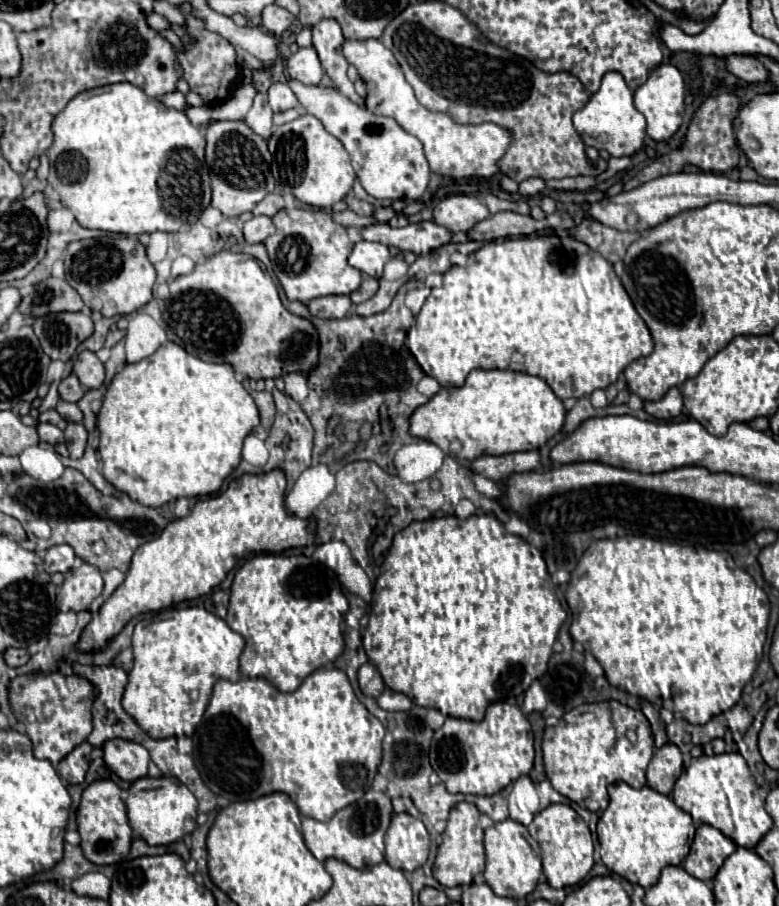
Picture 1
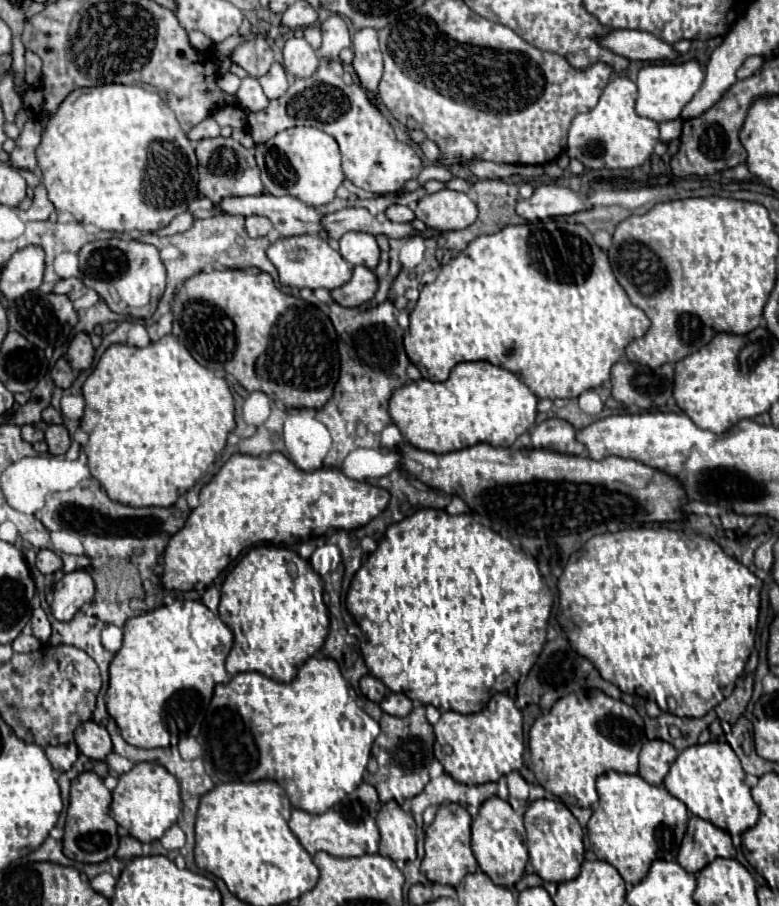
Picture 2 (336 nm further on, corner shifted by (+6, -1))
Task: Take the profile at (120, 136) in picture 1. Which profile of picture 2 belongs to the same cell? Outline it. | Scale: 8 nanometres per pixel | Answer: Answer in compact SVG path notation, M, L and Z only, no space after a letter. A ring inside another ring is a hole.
M106 84L74 90L50 118L36 156L50 202L58 212L72 214L84 226L92 224L110 232L156 232L186 212L188 204L198 198L198 160L194 146L166 100L142 86Z

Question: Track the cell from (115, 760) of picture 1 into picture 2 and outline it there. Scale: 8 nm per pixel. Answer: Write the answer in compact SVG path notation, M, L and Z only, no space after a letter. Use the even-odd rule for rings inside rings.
M88 720L86 724L82 724L78 730L76 730L76 746L78 750L92 758L92 760L106 760L108 754L112 754L114 746L112 746L112 740L110 740L110 734L106 732L104 726L98 726L96 722Z

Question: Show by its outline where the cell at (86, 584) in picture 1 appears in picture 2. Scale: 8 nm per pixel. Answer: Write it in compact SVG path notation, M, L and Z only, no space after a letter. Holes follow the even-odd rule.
M76 570L64 574L62 580L56 582L52 614L56 620L70 620L84 604L88 604L96 594L94 580L86 570Z

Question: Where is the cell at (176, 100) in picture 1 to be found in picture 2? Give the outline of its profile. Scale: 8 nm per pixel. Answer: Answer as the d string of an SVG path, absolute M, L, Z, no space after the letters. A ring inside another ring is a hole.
M212 116L204 118L198 126L194 126L190 132L188 132L188 138L198 142L202 138L210 138L210 136L218 136L220 134L220 126L216 124L216 120Z

